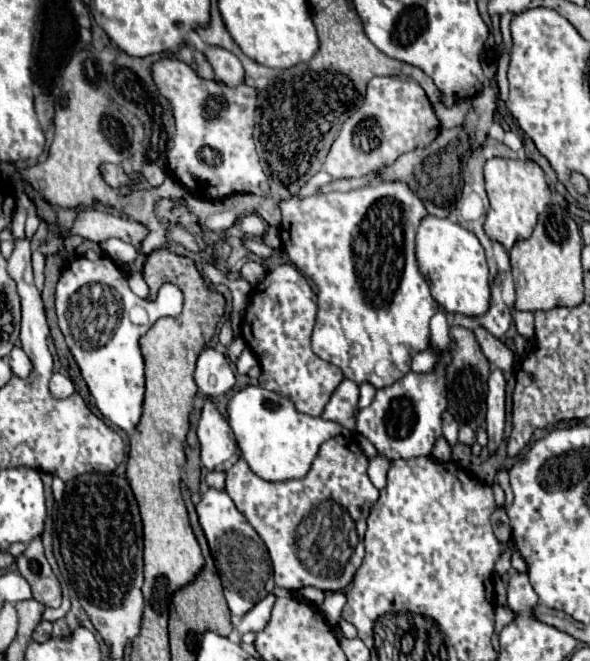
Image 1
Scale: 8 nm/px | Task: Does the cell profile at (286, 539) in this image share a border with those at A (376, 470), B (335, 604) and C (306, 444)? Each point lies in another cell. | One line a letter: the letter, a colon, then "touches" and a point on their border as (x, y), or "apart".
A: touches (369, 477)
B: touches (334, 591)
C: touches (293, 478)

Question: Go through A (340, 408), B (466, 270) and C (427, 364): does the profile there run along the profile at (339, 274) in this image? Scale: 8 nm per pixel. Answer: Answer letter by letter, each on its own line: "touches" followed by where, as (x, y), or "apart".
A: touches (352, 381)
B: touches (418, 267)
C: touches (414, 355)

